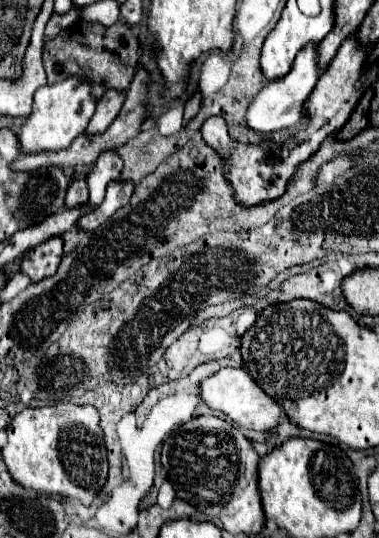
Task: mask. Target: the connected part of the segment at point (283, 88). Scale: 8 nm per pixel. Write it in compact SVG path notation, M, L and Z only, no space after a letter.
M308 45L306 49L302 49L302 53L298 53L298 57L294 59L290 73L286 77L282 77L282 81L266 83L264 89L252 99L252 103L246 111L246 125L250 129L270 135L270 133L278 133L284 129L292 129L296 123L302 121L304 103L306 103L308 95L312 93L312 89L320 77L314 53L316 53L316 45Z

